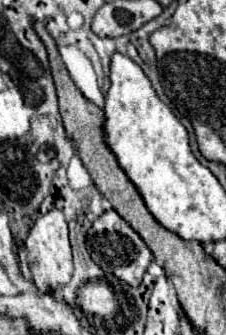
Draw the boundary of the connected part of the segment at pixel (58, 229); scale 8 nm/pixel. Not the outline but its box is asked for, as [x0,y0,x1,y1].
[24,208,72,292]

